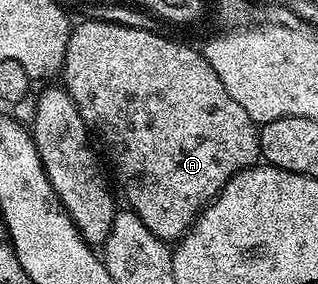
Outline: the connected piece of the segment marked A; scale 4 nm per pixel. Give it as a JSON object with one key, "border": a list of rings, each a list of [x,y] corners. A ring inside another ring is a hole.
{"border":[[[89,20],[90,22],[80,22],[71,27],[68,32],[68,43],[66,44],[66,56],[64,57],[64,68],[62,71],[62,85],[65,90],[68,91],[68,95],[72,97],[74,100],[74,104],[78,108],[78,112],[82,116],[82,120],[85,124],[88,125],[91,137],[95,139],[97,143],[100,142],[104,145],[104,154],[103,157],[106,159],[108,157],[107,165],[110,167],[112,165],[111,173],[114,175],[116,173],[116,178],[120,181],[120,190],[124,193],[124,198],[127,205],[131,208],[133,212],[138,216],[138,220],[142,220],[142,224],[146,224],[146,228],[150,228],[150,232],[154,232],[154,236],[158,236],[162,239],[162,241],[167,242],[169,244],[175,243],[177,240],[184,237],[185,234],[188,233],[188,229],[192,227],[192,225],[196,222],[196,219],[200,216],[200,211],[204,209],[205,206],[208,205],[209,202],[212,201],[213,198],[219,194],[220,190],[223,186],[226,185],[230,179],[234,177],[238,172],[242,172],[243,170],[247,170],[248,167],[257,165],[261,161],[260,156],[260,135],[258,133],[257,123],[254,123],[250,120],[250,116],[246,116],[246,112],[242,109],[242,104],[238,104],[238,100],[234,100],[234,96],[230,96],[230,92],[226,92],[226,88],[222,85],[222,80],[218,80],[218,72],[214,72],[214,68],[210,68],[210,64],[205,60],[203,53],[199,49],[196,50],[192,46],[187,46],[184,42],[175,42],[172,38],[163,38],[162,35],[158,34],[155,29],[153,30],[139,30],[137,27],[124,27],[122,24],[118,23],[110,23],[103,22],[99,20]]]}

